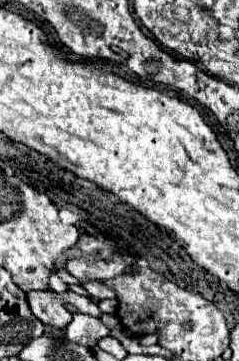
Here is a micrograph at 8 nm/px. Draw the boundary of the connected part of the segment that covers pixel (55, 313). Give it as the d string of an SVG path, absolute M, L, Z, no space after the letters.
M30 291L28 293L28 303L32 313L52 329L66 329L68 323L72 321L70 311L64 307L66 303L72 303L78 307L78 311L88 313L92 317L102 317L102 311L98 305L94 305L88 297L82 297L74 291L66 293L52 293L52 291Z

